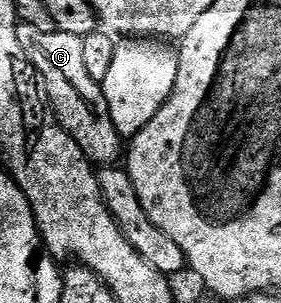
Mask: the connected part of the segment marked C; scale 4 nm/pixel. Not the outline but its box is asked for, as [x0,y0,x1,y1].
[18,23,123,166]

